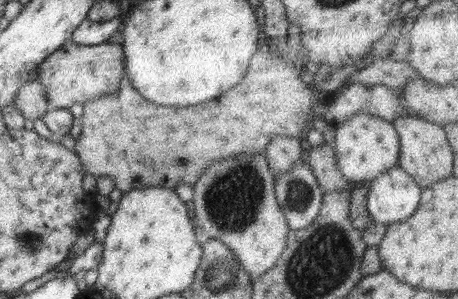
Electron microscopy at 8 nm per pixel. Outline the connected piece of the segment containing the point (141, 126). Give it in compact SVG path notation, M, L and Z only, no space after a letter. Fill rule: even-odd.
M261 51L259 55L255 53L253 59L250 59L247 75L241 78L237 87L232 87L227 93L207 103L193 107L161 107L149 103L131 85L127 72L123 71L117 95L103 96L84 104L83 128L73 151L78 154L85 174L90 173L95 178L109 175L115 184L114 189L121 192L163 185L174 188L185 183L192 186L203 175L203 169L207 169L214 161L239 154L263 154L266 145L274 137L289 136L300 139L310 126L311 119L320 115L327 94L311 88L310 78L305 77L302 69L295 67L287 55L285 59L289 61L283 61L277 51L273 51L271 55L267 55L265 51ZM261 55L265 55L261 61L261 67L265 67L265 71L257 71L257 59Z

